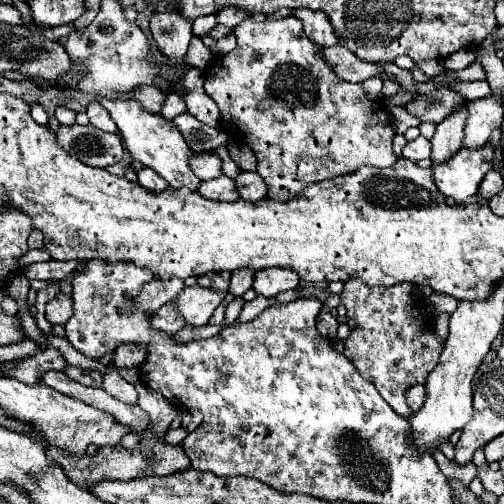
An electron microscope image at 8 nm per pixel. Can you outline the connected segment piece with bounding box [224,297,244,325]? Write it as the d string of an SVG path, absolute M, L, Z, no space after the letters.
M234 299L230 305L228 305L228 309L226 309L226 317L224 317L224 325L230 325L230 323L234 323L236 319L238 319L238 315L240 315L240 311L242 311L242 305L244 305L244 299Z

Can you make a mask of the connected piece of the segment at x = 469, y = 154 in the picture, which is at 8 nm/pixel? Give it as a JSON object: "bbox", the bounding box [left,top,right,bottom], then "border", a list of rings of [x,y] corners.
{"bbox":[432,143,494,205],"border":[[[486,143],[482,149],[462,147],[452,159],[442,165],[432,165],[432,177],[444,193],[448,205],[464,205],[476,195],[480,181],[492,169],[494,145]]]}

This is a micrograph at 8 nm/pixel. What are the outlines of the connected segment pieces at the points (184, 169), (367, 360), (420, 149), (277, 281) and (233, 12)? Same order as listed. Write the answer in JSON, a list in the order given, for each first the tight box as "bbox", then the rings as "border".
[{"bbox":[100,99,200,191],"border":[[[100,99],[100,105],[110,113],[112,121],[116,123],[118,131],[122,133],[124,145],[126,145],[126,149],[128,149],[132,159],[140,161],[144,167],[154,169],[160,177],[164,177],[168,181],[168,185],[172,189],[180,189],[180,187],[188,187],[192,191],[198,189],[200,179],[190,169],[190,157],[194,155],[194,151],[188,147],[188,143],[184,141],[182,133],[178,131],[178,127],[174,127],[172,121],[164,119],[158,113],[146,111],[136,101]]]},{"bbox":[340,279,444,417],"border":[[[350,279],[344,283],[340,297],[348,309],[348,317],[356,321],[356,327],[346,339],[346,359],[364,379],[374,383],[378,393],[398,415],[410,417],[412,411],[404,395],[408,387],[426,383],[426,375],[436,367],[440,351],[444,349],[444,341],[434,329],[434,317],[426,315],[426,305],[416,286],[398,283],[392,287],[368,287],[360,283],[360,279]]]},{"bbox":[402,137,430,161],"border":[[[416,137],[414,141],[408,141],[406,147],[402,149],[402,157],[410,161],[420,161],[420,159],[430,159],[430,141],[426,137]]]},{"bbox":[252,269,300,297],"border":[[[262,269],[254,277],[252,289],[262,297],[274,297],[282,291],[296,289],[300,283],[296,271],[292,269]]]},{"bbox":[216,7,248,29],"border":[[[226,7],[226,9],[222,9],[218,15],[216,15],[216,21],[218,23],[222,23],[222,25],[226,25],[226,27],[230,27],[230,29],[234,29],[240,21],[244,21],[248,17],[248,13],[244,13],[242,9],[234,9],[234,7]]]}]

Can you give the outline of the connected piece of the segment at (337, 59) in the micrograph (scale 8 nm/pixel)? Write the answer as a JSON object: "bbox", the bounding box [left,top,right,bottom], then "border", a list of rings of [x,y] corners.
{"bbox":[324,45,380,83],"border":[[[332,45],[324,49],[324,59],[334,67],[336,75],[350,83],[362,83],[370,77],[380,77],[380,65],[378,63],[364,63],[362,59],[356,59],[352,51],[348,51],[342,45]]]}

